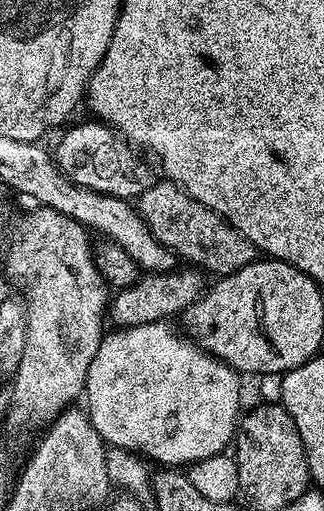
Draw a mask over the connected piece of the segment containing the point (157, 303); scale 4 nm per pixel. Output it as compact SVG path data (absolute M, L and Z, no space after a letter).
M178 266L173 272L146 272L139 275L137 283L131 284L127 288L119 288L113 293L108 304L108 320L115 329L131 328L132 326L144 326L145 324L157 324L165 321L166 316L181 314L188 306L192 306L204 291L203 273L193 266Z

